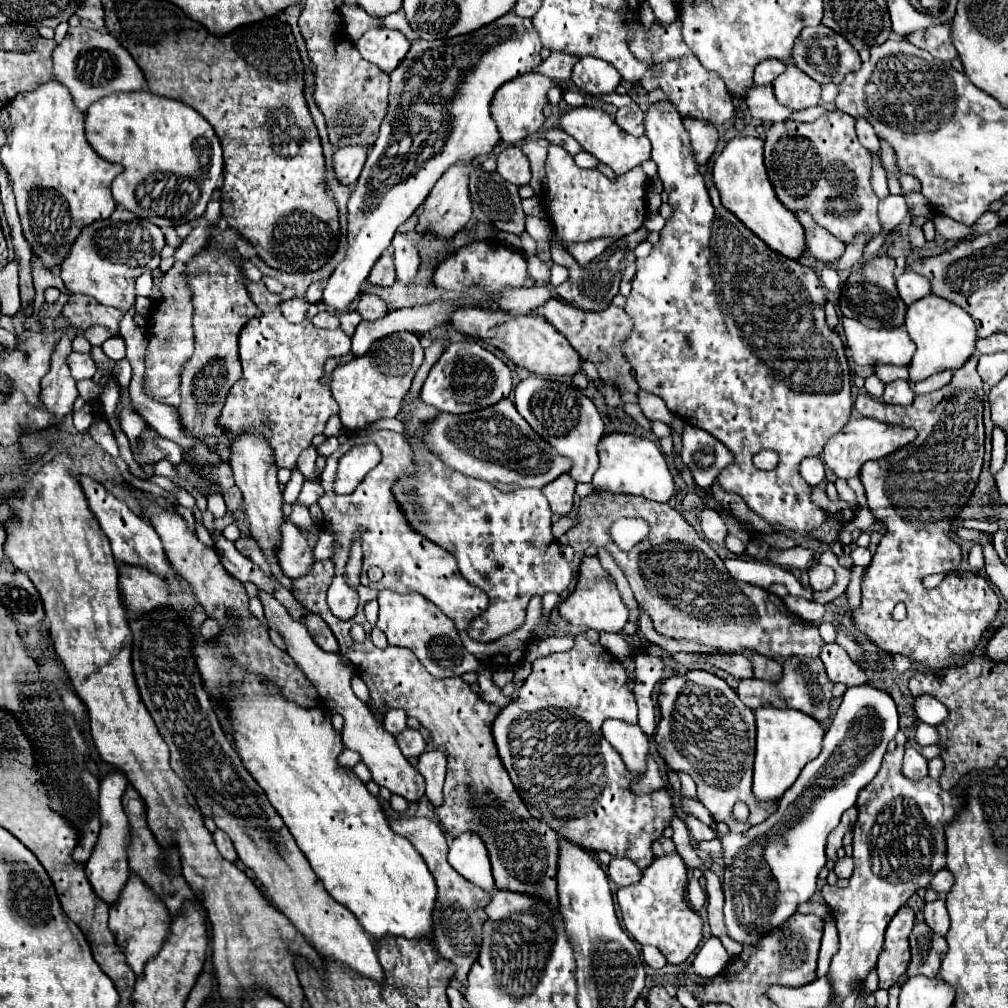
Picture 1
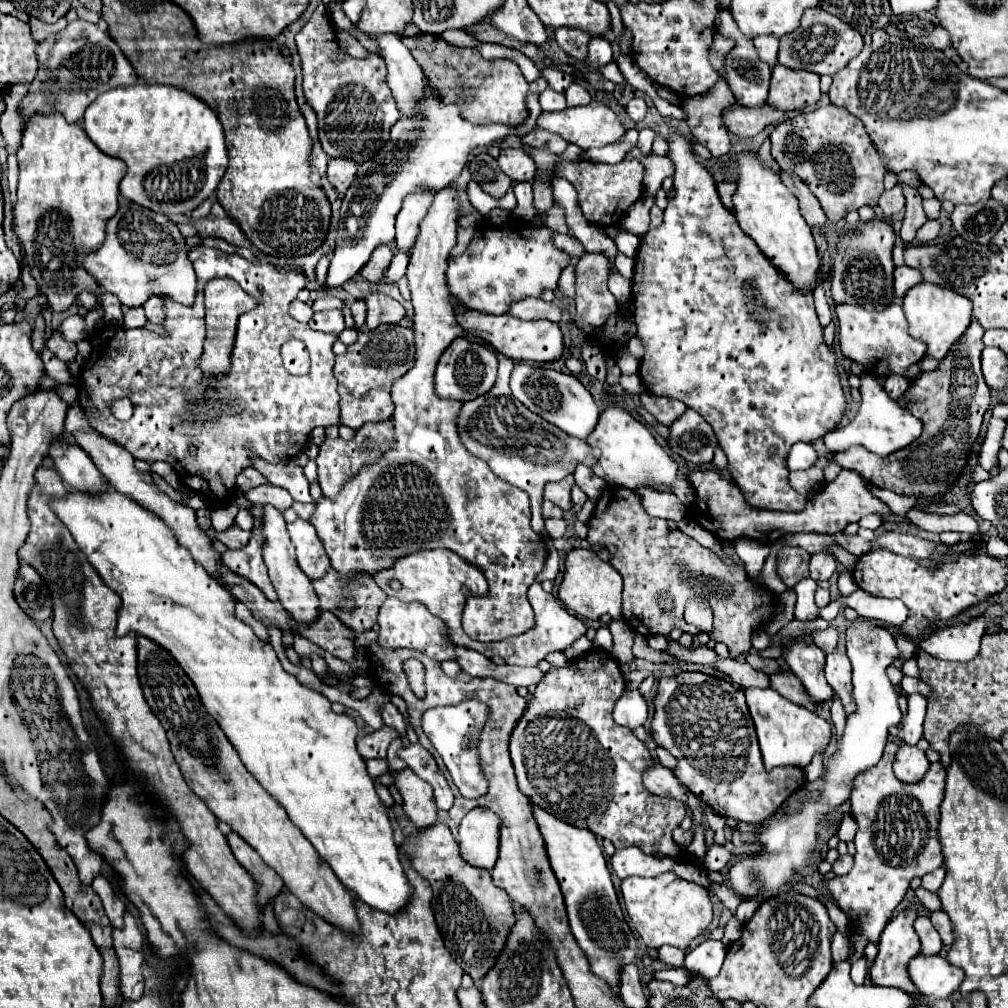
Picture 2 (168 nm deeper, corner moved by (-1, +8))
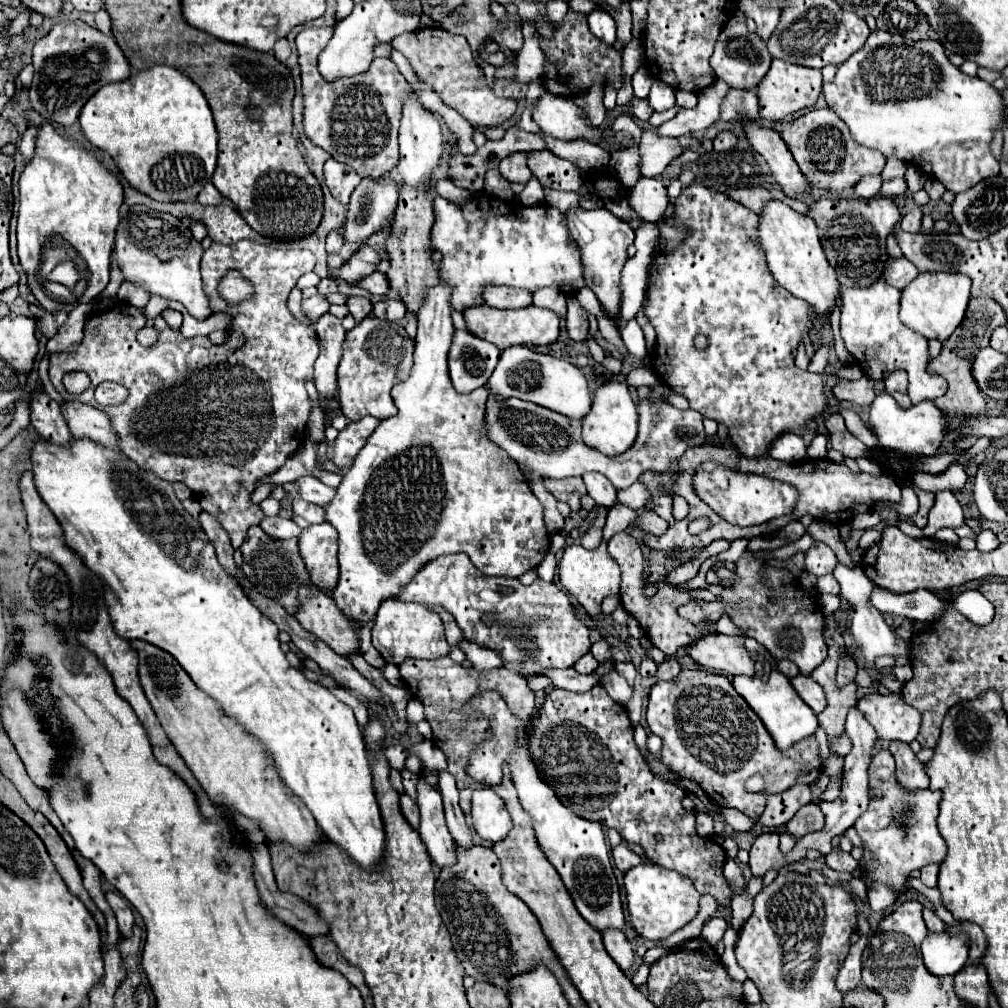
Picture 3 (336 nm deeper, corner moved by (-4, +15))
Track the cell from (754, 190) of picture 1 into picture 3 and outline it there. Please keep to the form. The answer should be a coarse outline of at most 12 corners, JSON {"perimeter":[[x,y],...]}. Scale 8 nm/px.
{"perimeter":[[772,200],[760,214],[770,272],[816,316],[840,282],[814,220]]}

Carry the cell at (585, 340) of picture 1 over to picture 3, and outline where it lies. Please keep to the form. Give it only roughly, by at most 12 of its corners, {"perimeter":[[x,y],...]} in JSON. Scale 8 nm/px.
{"perimeter":[[486,286],[484,304],[492,308],[526,308],[532,292],[510,286]]}

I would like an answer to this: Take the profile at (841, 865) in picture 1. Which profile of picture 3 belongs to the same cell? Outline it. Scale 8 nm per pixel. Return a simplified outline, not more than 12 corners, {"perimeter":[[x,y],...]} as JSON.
{"perimeter":[[842,850],[826,856],[826,866],[836,872],[856,872],[858,862]]}

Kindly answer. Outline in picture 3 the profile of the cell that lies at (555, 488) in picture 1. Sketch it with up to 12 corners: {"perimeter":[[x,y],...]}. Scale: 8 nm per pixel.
{"perimeter":[[544,478],[544,486],[572,512],[586,494],[582,478]]}

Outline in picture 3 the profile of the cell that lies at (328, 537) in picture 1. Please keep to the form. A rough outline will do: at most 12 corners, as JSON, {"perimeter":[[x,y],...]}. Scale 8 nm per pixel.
{"perimeter":[[450,286],[344,474],[334,602],[360,628],[428,562],[518,578],[544,506],[448,374]]}

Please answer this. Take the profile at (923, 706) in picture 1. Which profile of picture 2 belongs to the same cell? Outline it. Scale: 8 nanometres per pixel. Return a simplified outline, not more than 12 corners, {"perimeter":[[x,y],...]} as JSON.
{"perimeter":[[903,677],[901,689],[907,695],[931,697],[931,687],[915,677]]}

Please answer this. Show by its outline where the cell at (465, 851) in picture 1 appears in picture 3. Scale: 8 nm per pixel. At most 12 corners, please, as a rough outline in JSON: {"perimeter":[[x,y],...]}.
{"perimeter":[[492,788],[474,790],[470,820],[478,836],[504,840],[512,818]]}

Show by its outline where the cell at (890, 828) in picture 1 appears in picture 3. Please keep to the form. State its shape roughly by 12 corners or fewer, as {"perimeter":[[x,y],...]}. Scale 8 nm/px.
{"perimeter":[[894,758],[870,764],[866,884],[902,888],[908,872],[946,856],[942,792],[906,792]]}

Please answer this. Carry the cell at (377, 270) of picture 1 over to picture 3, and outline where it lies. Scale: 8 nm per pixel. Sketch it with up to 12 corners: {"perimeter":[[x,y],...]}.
{"perimeter":[[362,244],[334,278],[354,282],[378,268],[378,254]]}

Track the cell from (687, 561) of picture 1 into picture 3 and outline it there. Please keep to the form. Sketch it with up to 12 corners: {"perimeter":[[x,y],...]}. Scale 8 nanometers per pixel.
{"perimeter":[[630,532],[614,534],[608,554],[622,572],[620,600],[666,656],[700,632],[678,616],[690,600],[664,584],[644,594],[644,556]]}

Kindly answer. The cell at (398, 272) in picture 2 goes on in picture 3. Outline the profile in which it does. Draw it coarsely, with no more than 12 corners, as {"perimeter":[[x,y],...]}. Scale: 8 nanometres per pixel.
{"perimeter":[[382,272],[354,282],[372,294],[386,294],[388,284]]}

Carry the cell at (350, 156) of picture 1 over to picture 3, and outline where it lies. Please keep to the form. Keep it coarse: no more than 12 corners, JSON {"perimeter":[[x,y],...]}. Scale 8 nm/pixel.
{"perimeter":[[334,158],[324,164],[330,194],[348,204],[360,176]]}

